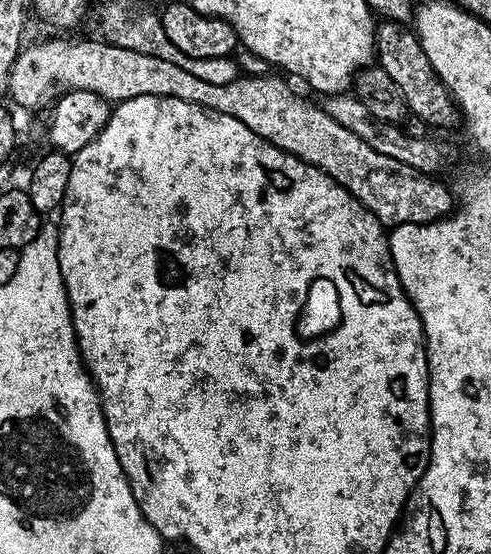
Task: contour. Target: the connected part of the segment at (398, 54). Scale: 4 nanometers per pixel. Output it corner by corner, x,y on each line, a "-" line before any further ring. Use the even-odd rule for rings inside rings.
382,21
376,27
375,62
383,72
387,72
387,76
391,76
391,80
395,80
395,88
403,92
403,100
412,117
422,118
433,126
453,126
459,122
459,111
453,95
441,83
435,68
431,68
431,60
427,60
421,42
408,25

